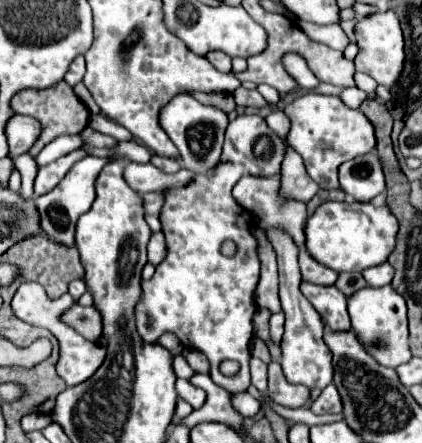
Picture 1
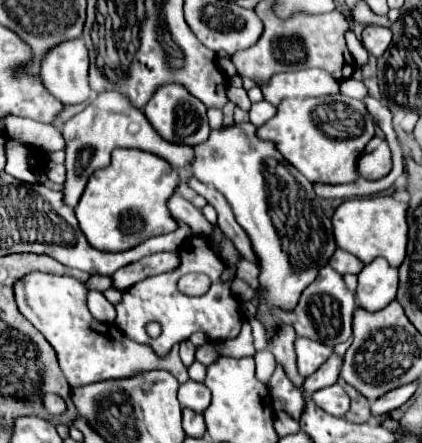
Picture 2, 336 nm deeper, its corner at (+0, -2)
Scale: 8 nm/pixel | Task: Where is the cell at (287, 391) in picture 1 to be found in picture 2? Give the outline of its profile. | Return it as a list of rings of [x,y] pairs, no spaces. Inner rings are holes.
[[[331,354],[331,358],[315,372],[315,374],[311,374],[307,380],[305,380],[305,384],[303,384],[303,388],[307,390],[307,392],[317,392],[317,390],[321,390],[321,388],[327,388],[327,386],[333,386],[335,382],[337,382],[337,378],[339,378],[339,370],[341,370],[341,362],[343,362],[343,358],[341,356],[337,356],[337,354]]]

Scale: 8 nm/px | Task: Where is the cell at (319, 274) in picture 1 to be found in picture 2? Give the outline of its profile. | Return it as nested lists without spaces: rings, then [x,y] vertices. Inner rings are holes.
[[[337,250],[335,254],[333,254],[333,258],[329,260],[329,266],[333,268],[333,270],[337,270],[339,274],[359,274],[359,270],[363,270],[363,262],[357,258],[357,256],[353,256],[353,254],[349,254],[349,252],[345,252],[345,250]]]

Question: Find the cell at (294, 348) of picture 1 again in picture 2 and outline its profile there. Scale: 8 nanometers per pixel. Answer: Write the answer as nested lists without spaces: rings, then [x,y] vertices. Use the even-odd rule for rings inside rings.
[[[301,336],[295,340],[295,350],[297,350],[297,368],[305,378],[313,374],[333,354],[333,348]]]

